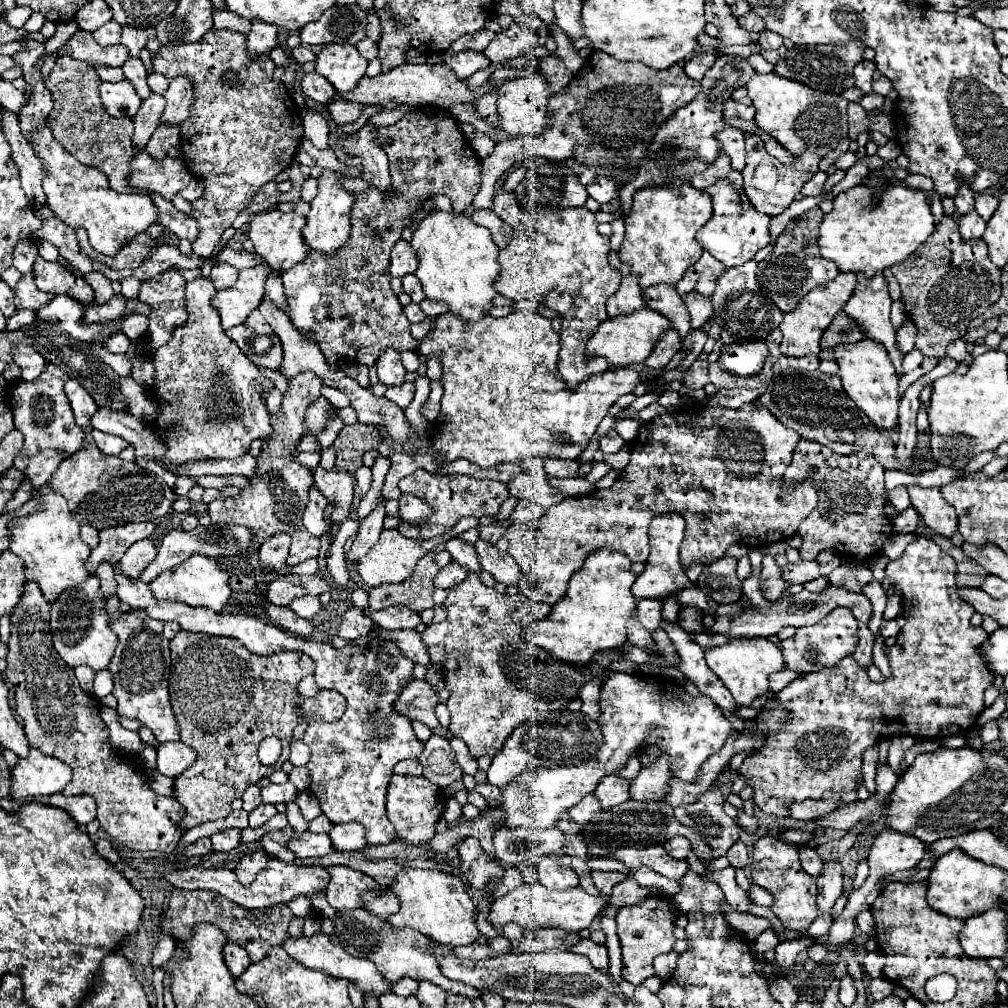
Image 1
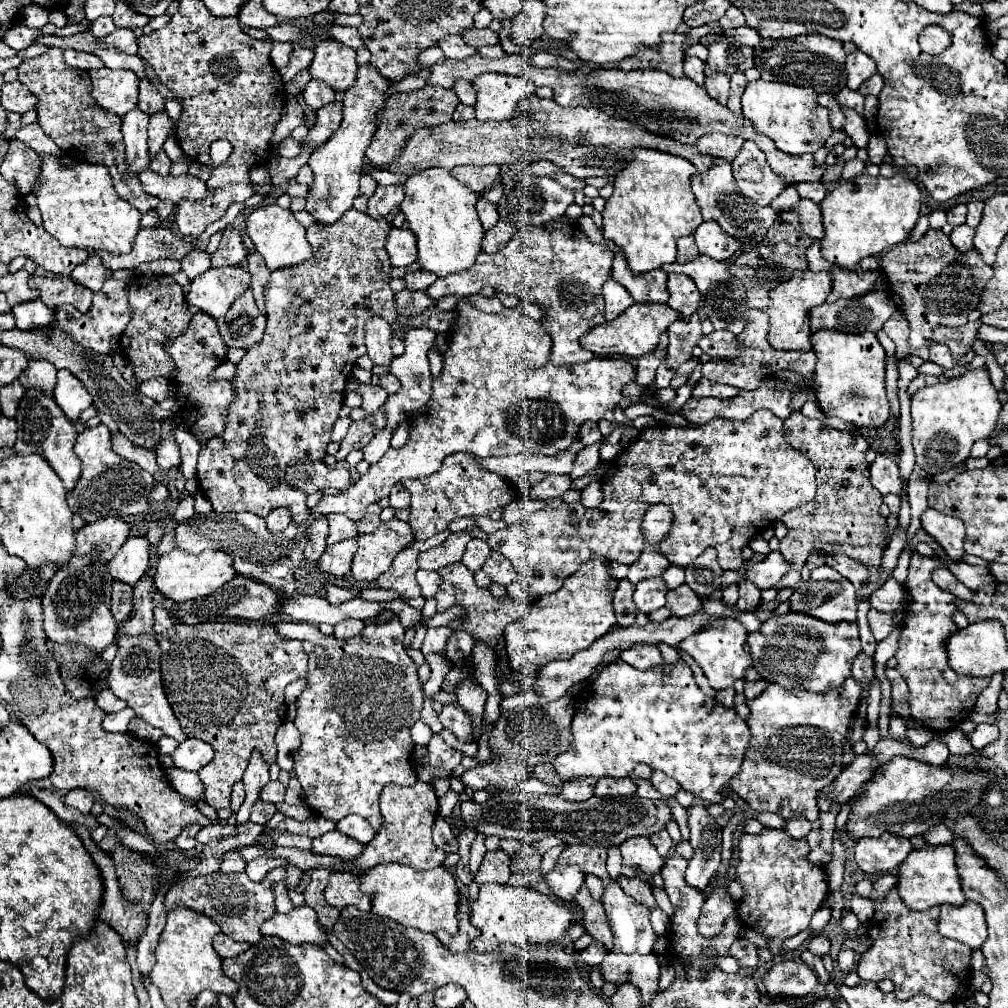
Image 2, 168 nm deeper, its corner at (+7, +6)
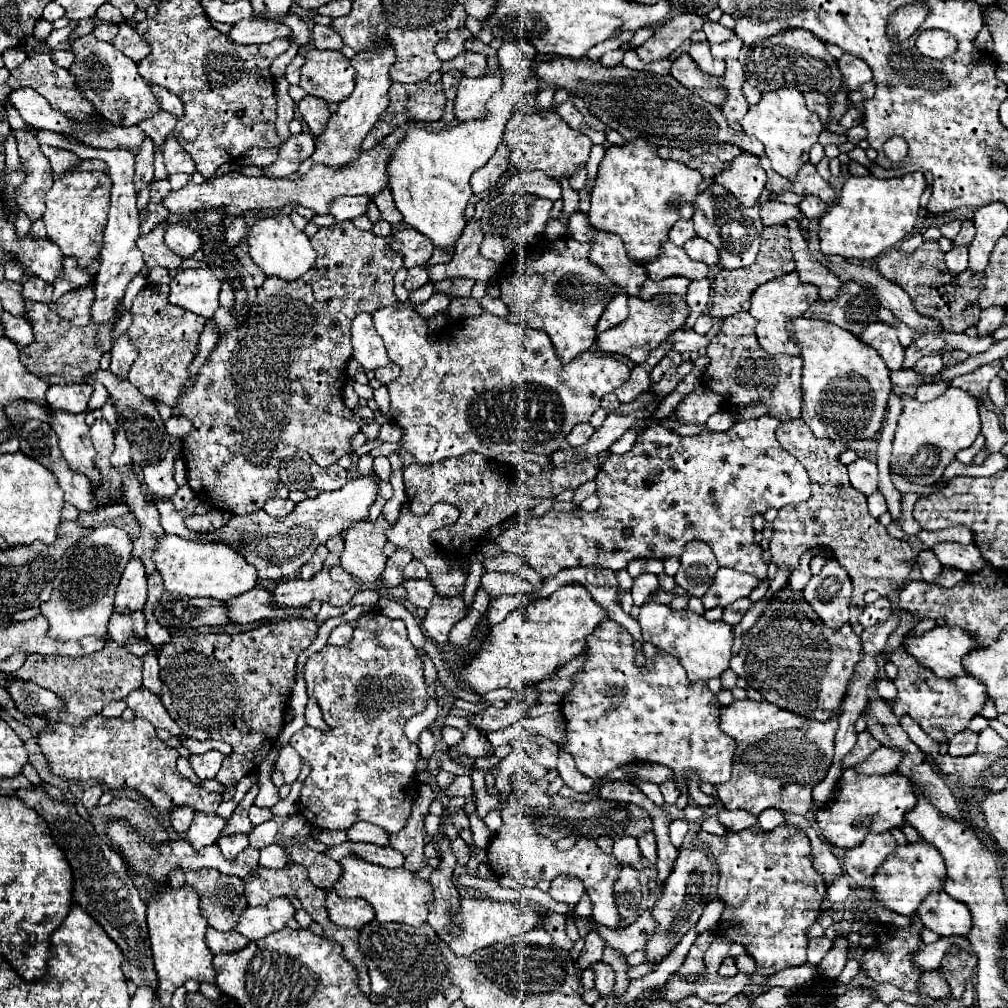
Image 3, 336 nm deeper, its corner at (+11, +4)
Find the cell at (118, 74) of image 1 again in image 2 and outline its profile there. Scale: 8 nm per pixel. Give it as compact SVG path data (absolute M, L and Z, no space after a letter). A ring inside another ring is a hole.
M66 49L64 51L64 61L72 67L78 67L78 69L102 69L104 63L100 61L100 57L92 55L92 53L80 53L80 51L74 51L74 49Z

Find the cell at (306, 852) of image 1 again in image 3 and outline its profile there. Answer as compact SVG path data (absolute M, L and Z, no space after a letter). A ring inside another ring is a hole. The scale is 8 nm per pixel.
M342 843L342 845L336 845L336 847L330 847L328 857L340 861L342 857L346 855L358 855L362 859L368 859L372 863L378 863L382 867L390 867L390 869L396 869L396 867L402 867L404 865L404 855L392 847L376 847L376 845L370 845L370 843Z

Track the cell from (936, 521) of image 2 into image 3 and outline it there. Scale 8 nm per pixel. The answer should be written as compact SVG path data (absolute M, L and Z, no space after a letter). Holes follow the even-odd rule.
M940 543L934 547L936 557L942 565L962 569L966 575L980 573L988 567L988 561L980 555L978 547L974 543L960 545L960 543Z

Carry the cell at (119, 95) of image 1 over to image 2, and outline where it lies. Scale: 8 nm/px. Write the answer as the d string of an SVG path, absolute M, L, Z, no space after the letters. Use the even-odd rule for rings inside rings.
M94 69L90 71L92 97L96 103L116 115L126 115L138 105L138 77L126 69Z

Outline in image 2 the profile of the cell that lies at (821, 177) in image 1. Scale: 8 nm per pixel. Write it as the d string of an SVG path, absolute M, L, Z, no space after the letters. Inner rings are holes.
M802 181L800 185L794 185L794 187L796 187L796 191L798 191L798 195L802 199L812 199L816 203L820 203L826 197L826 193L828 193L826 187L824 187L824 183L820 183L820 181L812 181L812 183Z

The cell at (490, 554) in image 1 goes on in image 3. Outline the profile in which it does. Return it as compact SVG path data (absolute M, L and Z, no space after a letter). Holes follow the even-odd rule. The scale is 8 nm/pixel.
M486 571L482 577L482 589L494 599L500 595L530 595L534 587L514 573L490 573Z

